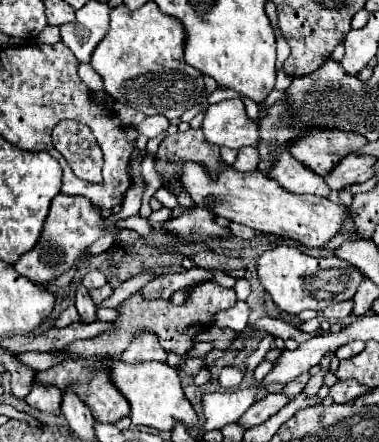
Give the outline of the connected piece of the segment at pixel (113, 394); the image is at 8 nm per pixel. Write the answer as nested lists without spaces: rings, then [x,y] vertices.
[[[66,358],[62,364],[46,370],[46,372],[38,372],[36,382],[52,384],[52,386],[58,386],[60,390],[72,388],[88,404],[88,408],[92,410],[92,414],[98,422],[112,422],[114,424],[120,418],[130,414],[128,400],[114,386],[114,382],[110,382],[110,372],[108,372],[106,358]]]

